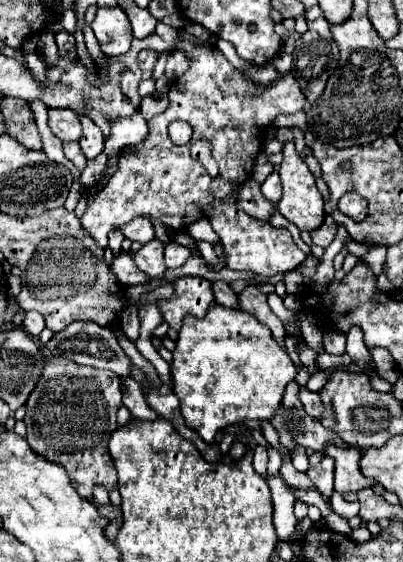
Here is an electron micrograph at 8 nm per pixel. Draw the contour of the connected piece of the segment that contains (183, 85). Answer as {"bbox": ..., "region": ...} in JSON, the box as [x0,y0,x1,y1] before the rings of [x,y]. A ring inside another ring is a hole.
{"bbox":[82,40,306,276],"region":[[[184,40],[178,50],[188,54],[192,66],[178,82],[172,82],[168,92],[170,108],[148,122],[148,136],[140,144],[124,148],[118,170],[108,180],[106,188],[88,200],[82,226],[96,244],[104,248],[104,236],[136,216],[158,218],[170,230],[184,230],[196,220],[208,218],[228,254],[228,268],[262,276],[276,276],[298,268],[306,254],[294,244],[290,232],[286,228],[278,230],[240,210],[236,192],[240,184],[252,176],[254,160],[266,138],[266,128],[274,124],[278,114],[302,110],[306,104],[304,92],[292,74],[280,76],[270,86],[252,82],[244,72],[236,70],[218,48],[194,46]],[[172,120],[184,120],[192,126],[192,142],[204,138],[212,144],[212,156],[220,166],[216,178],[208,176],[198,160],[192,160],[190,144],[176,146],[168,138],[168,124]]]}

